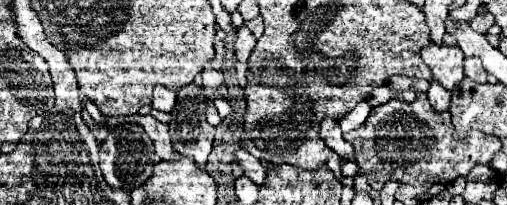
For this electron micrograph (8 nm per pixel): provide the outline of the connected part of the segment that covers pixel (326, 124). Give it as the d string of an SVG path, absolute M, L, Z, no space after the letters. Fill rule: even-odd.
M324 118L320 122L320 138L326 142L330 150L334 150L338 156L352 156L354 148L350 142L342 138L342 130L338 126L338 120L334 118Z

